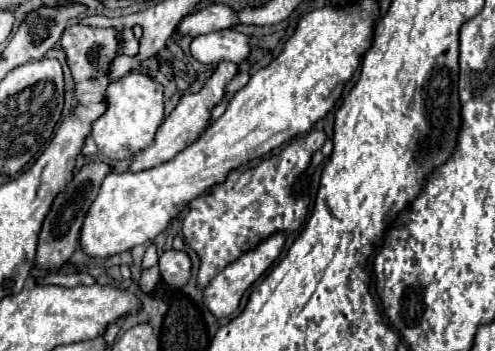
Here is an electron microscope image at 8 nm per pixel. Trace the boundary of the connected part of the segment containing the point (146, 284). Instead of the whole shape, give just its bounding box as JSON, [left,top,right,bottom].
[140,267,160,293]

